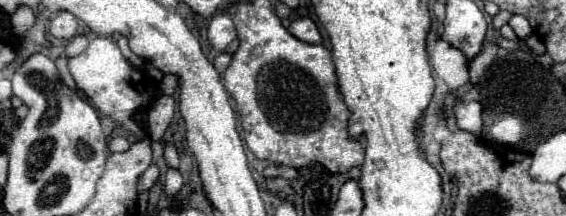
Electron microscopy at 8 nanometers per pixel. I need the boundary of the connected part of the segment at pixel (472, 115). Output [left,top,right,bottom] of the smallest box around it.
[454,100,482,136]

